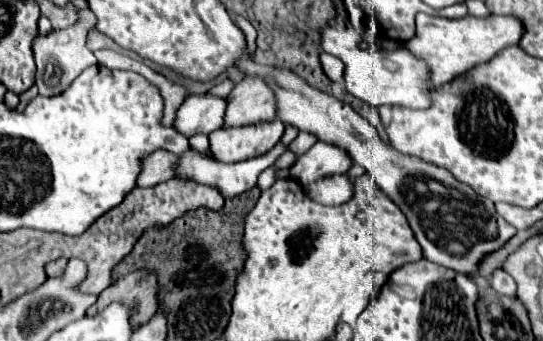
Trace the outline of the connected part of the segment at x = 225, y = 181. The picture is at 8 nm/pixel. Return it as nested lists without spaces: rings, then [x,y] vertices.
[[[283,142],[275,144],[275,148],[263,156],[257,156],[257,158],[251,158],[251,160],[243,160],[243,162],[235,162],[235,164],[223,164],[223,162],[217,162],[217,160],[211,160],[211,158],[205,158],[203,154],[199,152],[193,152],[193,150],[187,150],[185,154],[179,156],[179,168],[177,168],[177,178],[193,178],[195,182],[201,182],[201,184],[209,184],[209,186],[215,186],[221,190],[221,194],[225,198],[229,196],[237,196],[245,190],[251,190],[255,184],[257,184],[257,176],[275,164],[275,160],[287,150],[287,146]]]

